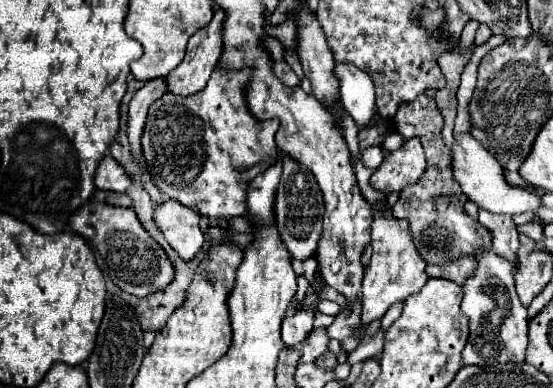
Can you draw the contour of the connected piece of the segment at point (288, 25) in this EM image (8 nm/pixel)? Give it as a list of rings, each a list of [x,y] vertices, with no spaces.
[[[286,21],[283,24],[276,25],[283,27],[265,26],[267,34],[277,38],[288,50],[295,50],[295,38],[297,38],[297,27],[293,21]]]

